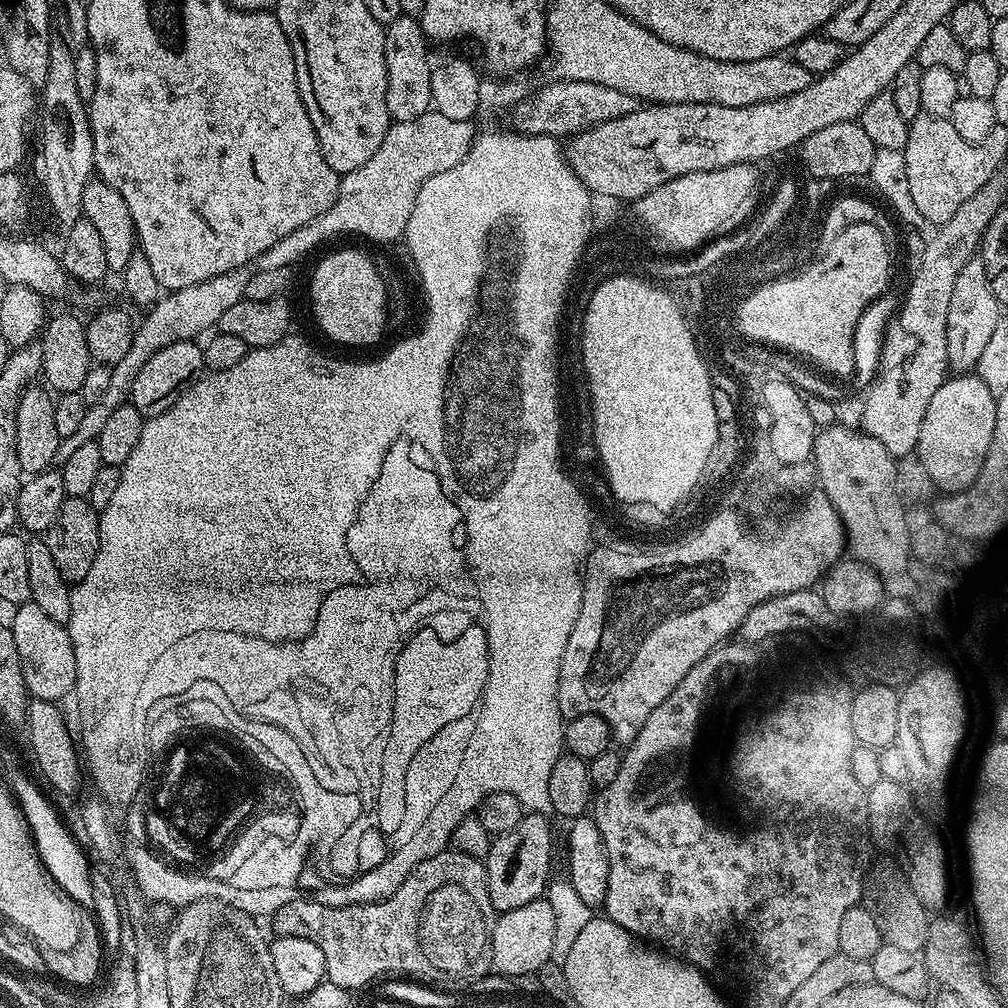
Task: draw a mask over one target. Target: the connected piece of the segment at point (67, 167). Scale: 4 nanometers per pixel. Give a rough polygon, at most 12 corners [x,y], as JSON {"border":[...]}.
{"border":[[51,43],[40,90],[36,178],[56,220],[59,259],[82,218],[93,136],[74,54]]}

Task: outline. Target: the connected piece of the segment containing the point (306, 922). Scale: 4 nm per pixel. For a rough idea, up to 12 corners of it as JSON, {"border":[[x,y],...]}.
{"border":[[481,857],[426,858],[390,902],[301,898],[270,917],[276,936],[326,954],[349,990],[414,970],[414,916],[440,884],[490,900]]}

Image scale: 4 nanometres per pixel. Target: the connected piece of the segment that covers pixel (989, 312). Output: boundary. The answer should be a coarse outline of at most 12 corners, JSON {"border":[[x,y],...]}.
{"border":[[983,260],[962,266],[946,314],[948,367],[975,369],[1002,306]]}

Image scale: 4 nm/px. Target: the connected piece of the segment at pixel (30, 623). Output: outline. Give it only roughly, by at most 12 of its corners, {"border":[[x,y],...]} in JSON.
{"border":[[34,603],[12,612],[29,697],[63,701],[76,686],[65,625]]}

